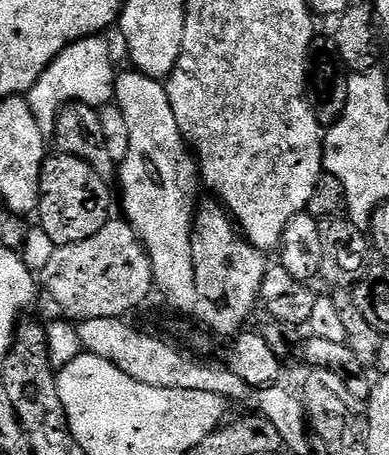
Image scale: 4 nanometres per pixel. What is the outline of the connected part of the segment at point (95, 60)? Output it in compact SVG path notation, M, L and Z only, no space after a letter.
M89 35L87 39L79 39L64 47L26 93L30 109L38 121L38 129L42 129L46 137L55 136L56 119L70 103L85 103L97 109L109 106L116 94L117 74L118 67L112 64L112 47L104 37Z

